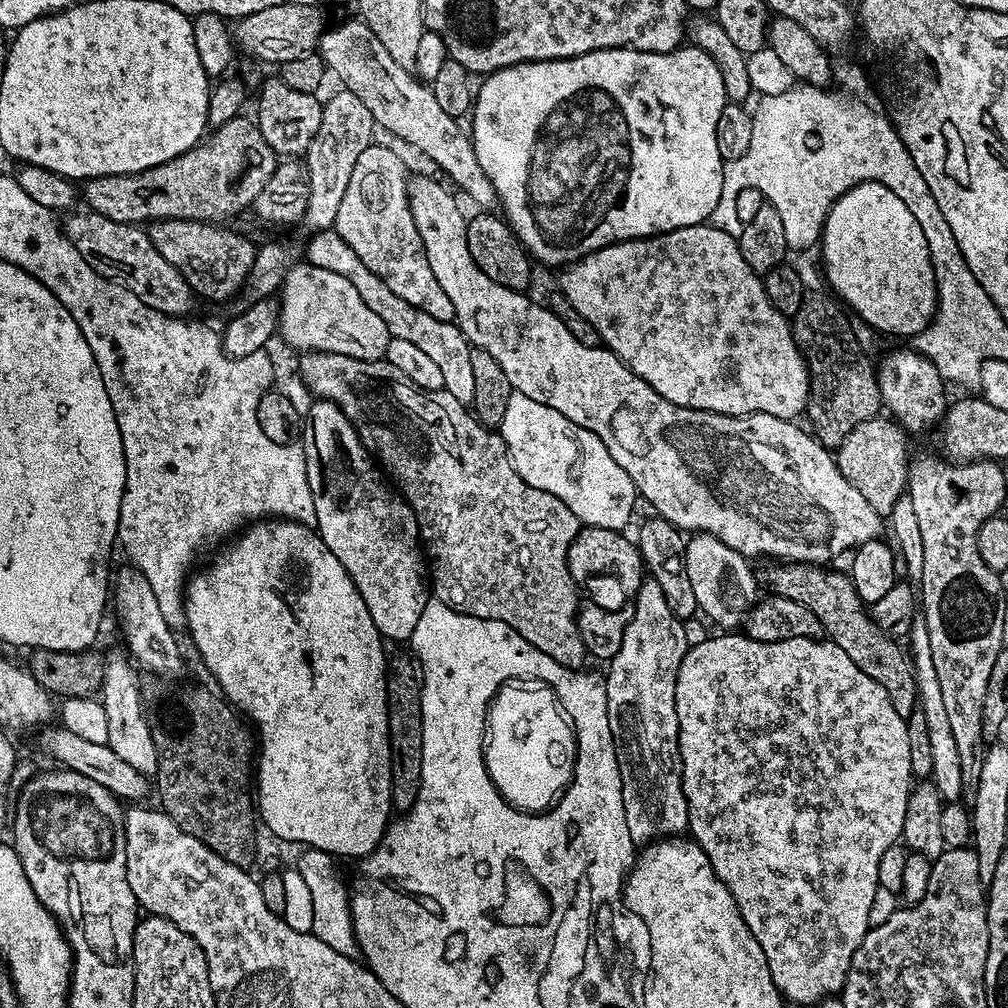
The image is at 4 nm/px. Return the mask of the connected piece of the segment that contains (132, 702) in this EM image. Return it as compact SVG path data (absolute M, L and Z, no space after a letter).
M127 651L112 652L104 660L104 683L102 703L106 710L106 723L110 725L108 745L118 758L134 766L143 776L151 777L158 766L158 754L154 750L154 738L150 738L150 726L144 716L144 704L140 700L141 677L136 677L138 668Z

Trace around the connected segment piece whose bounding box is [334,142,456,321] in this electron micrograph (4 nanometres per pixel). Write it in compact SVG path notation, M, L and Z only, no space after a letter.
M380 142L372 143L369 148L362 150L358 162L354 162L346 194L338 205L334 231L344 239L346 246L350 246L350 250L354 250L354 254L358 254L358 258L362 258L362 262L366 262L371 272L378 274L378 278L382 278L382 282L386 282L386 286L390 286L390 290L398 294L398 298L410 302L410 306L418 306L418 310L426 310L430 318L455 321L454 302L450 302L450 298L446 298L446 290L438 286L438 278L434 278L434 270L430 270L418 226L414 226L414 214L408 201L409 179L409 173L404 173L404 160L394 149L387 148Z

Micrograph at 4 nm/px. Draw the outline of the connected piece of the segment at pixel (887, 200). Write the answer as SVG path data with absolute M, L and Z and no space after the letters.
M867 180L842 194L842 198L834 202L824 220L818 252L824 255L824 276L829 284L827 287L870 327L880 332L889 332L892 336L912 338L931 324L932 317L936 315L936 279L930 262L930 250L926 246L926 234L922 234L918 218L910 214L906 202L902 202L894 190Z

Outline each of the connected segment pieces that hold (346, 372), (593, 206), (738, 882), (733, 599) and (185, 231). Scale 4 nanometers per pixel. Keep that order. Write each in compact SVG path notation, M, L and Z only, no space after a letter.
M309 352L299 358L301 359L300 376L304 379L305 386L313 392L312 396L336 403L344 411L346 418L350 418L358 438L363 442L364 449L374 457L377 465L391 477L394 484L394 479L396 479L397 485L395 484L395 487L398 489L399 495L407 500L412 507L412 512L416 515L416 524L420 527L422 548L426 553L426 568L430 573L431 595L446 606L453 608L456 612L461 612L467 616L506 622L518 634L522 634L522 638L526 642L530 642L538 650L542 650L542 654L554 658L554 662L564 664L568 668L583 669L585 667L586 653L578 630L578 622L576 621L576 614L582 603L582 596L578 591L577 577L573 576L568 565L568 551L582 525L578 517L570 510L570 506L566 506L566 502L554 498L554 494L546 494L546 490L538 490L534 486L527 484L518 474L516 467L512 465L512 459L508 456L508 447L501 438L499 431L485 428L462 402L458 402L458 398L454 398L454 394L441 391L438 396L438 399L440 399L439 404L436 398L417 388L415 384L410 383L406 378L406 374L402 374L402 370L390 366L390 362L386 359L359 360L358 358L330 354L329 352Z
M681 46L675 48L673 52L639 52L636 48L603 48L602 50L587 52L581 56L571 56L565 60L531 60L521 64L511 64L497 72L487 73L483 80L484 85L481 88L479 85L475 89L474 107L470 113L470 121L472 120L470 135L474 154L478 154L478 162L482 165L482 170L486 172L486 178L490 178L490 182L494 186L499 207L501 209L504 207L503 219L507 220L512 232L520 239L520 243L524 245L533 261L539 262L541 260L544 264L560 264L559 266L575 264L583 256L588 256L591 252L598 251L599 248L605 248L608 244L617 244L623 240L642 240L645 236L658 236L662 232L673 232L686 226L703 224L711 217L714 206L718 206L718 198L722 198L722 178L724 177L726 162L718 154L718 130L716 127L718 126L718 114L722 114L726 97L722 86L722 74L718 74L718 66L714 66L714 58L710 58L710 54L706 54L701 48Z
M716 634L709 635L706 642L693 644L682 658L682 666L678 666L678 682L676 683L676 709L678 710L678 730L680 731L680 777L684 783L684 797L688 803L688 826L691 839L702 846L710 866L715 870L717 878L728 887L750 934L758 938L758 946L762 946L762 954L766 954L766 962L770 966L770 978L774 986L784 997L785 1001L796 1004L819 1005L820 1001L835 997L843 993L846 974L850 970L850 962L858 950L858 946L864 940L864 935L869 930L868 919L870 918L870 906L874 902L876 889L880 887L878 882L878 862L882 862L882 854L890 850L892 844L897 843L902 837L902 822L906 822L906 802L908 794L914 787L914 777L910 770L910 738L908 737L908 721L905 717L890 706L890 694L870 678L870 674L862 674L854 662L850 662L850 657L846 655L846 650L842 646L835 644L831 638L786 638L782 642L758 642L751 640L746 634Z
M704 533L691 535L686 546L686 572L690 586L693 587L697 609L713 625L716 623L722 627L719 629L734 630L741 627L758 598L758 578L754 576L749 559L736 550L730 550L730 546L726 546L720 539Z
M153 220L146 231L154 242L154 250L179 270L197 297L228 300L239 288L241 291L245 287L257 245L226 227L202 220Z

